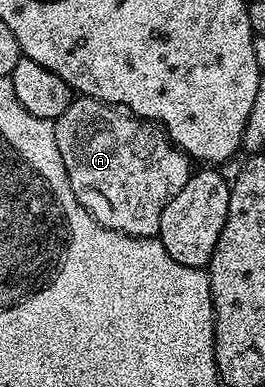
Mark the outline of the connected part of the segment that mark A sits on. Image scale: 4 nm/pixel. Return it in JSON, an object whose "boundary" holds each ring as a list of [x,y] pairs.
{"boundary":[[[86,97],[72,98],[69,109],[65,109],[54,124],[57,149],[61,153],[61,161],[65,161],[69,185],[80,205],[102,227],[126,235],[158,236],[165,205],[185,189],[185,181],[189,181],[193,173],[192,160],[168,139],[167,132],[157,123],[132,117],[126,110]]]}

